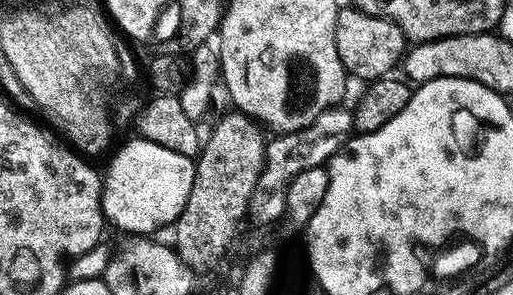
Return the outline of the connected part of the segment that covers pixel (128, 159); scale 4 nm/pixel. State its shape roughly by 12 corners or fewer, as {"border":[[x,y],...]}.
{"border":[[133,138],[110,160],[102,212],[146,238],[172,226],[195,161]]}

